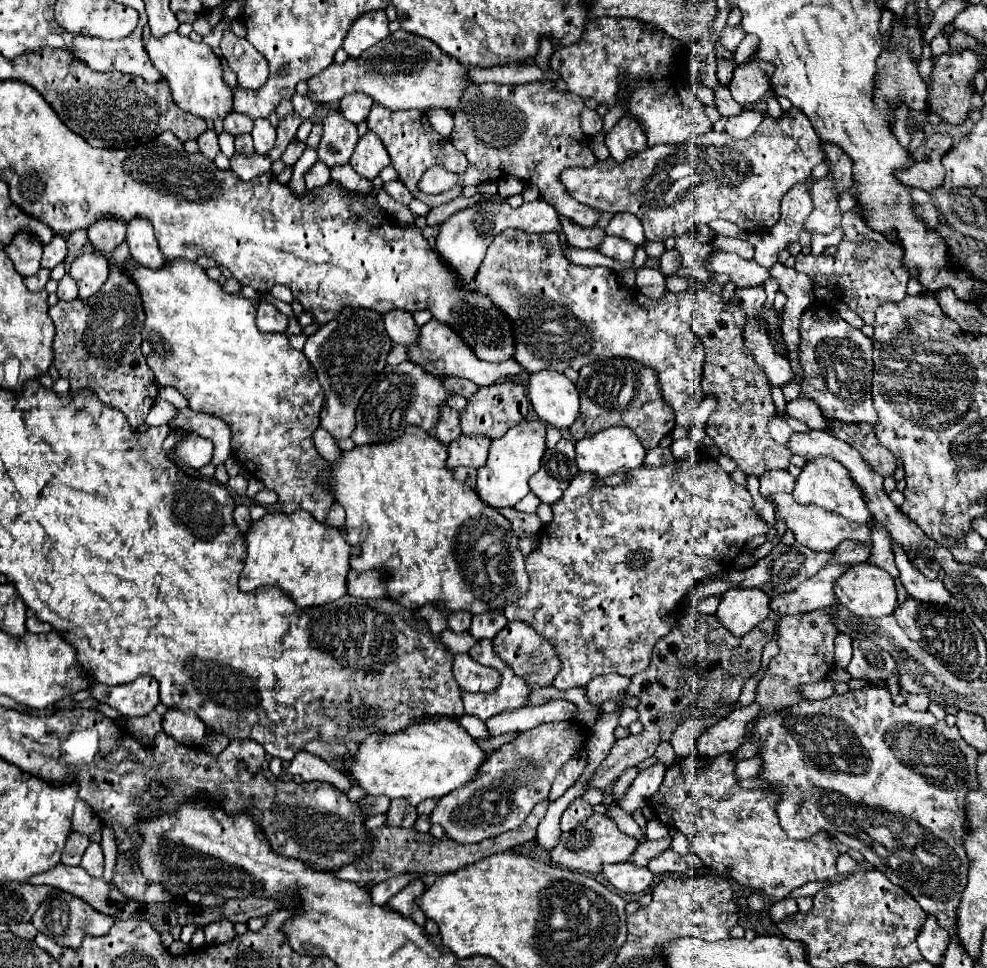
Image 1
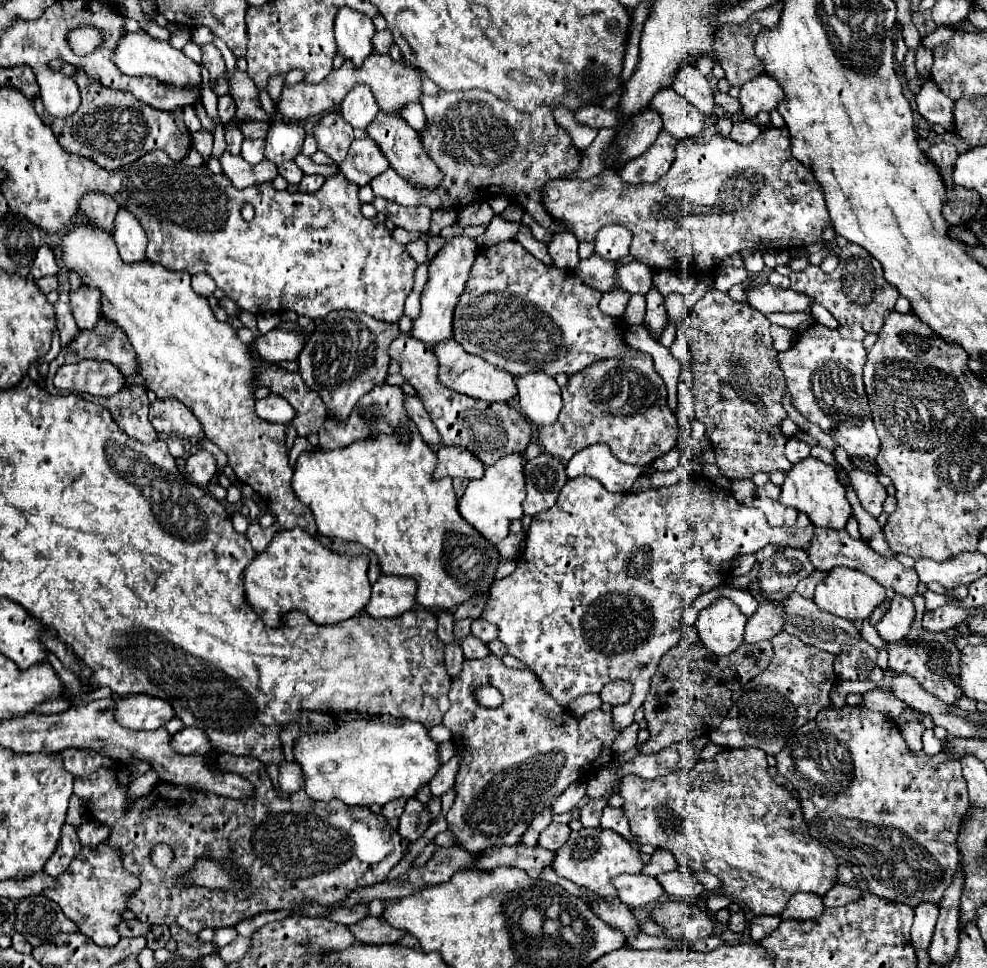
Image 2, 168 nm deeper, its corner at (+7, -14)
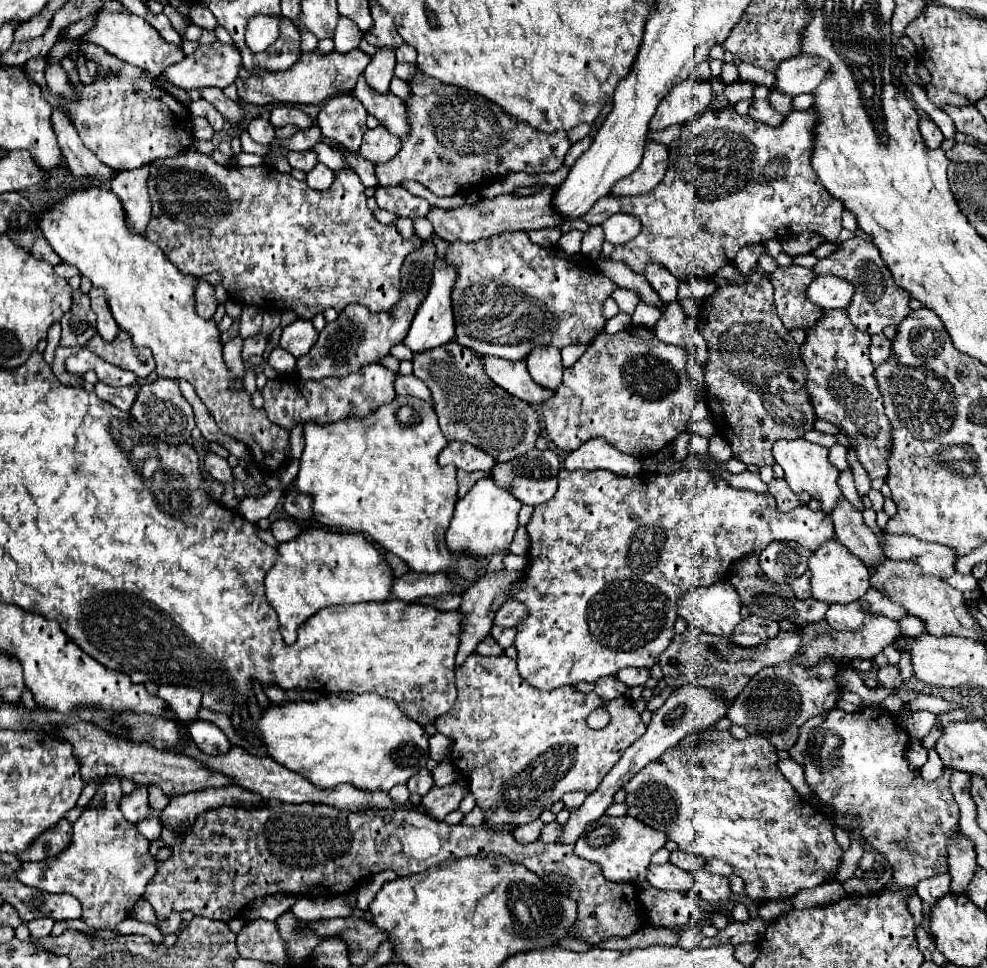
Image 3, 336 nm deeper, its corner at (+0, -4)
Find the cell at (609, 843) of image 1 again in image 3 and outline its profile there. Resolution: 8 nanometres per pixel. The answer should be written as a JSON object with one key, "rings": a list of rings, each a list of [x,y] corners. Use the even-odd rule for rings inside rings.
{"rings":[[[602,815],[600,819],[592,821],[584,829],[584,833],[578,837],[578,841],[574,843],[574,853],[586,861],[600,865],[600,871],[608,881],[614,881],[614,883],[630,881],[632,885],[636,885],[644,881],[644,873],[646,873],[646,867],[650,865],[650,857],[660,847],[664,847],[664,843],[666,843],[666,833],[652,829],[634,817]]]}

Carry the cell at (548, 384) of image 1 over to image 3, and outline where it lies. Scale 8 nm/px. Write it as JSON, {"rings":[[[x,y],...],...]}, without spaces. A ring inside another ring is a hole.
{"rings":[[[540,347],[534,349],[526,357],[526,365],[530,371],[530,377],[544,389],[556,391],[562,383],[562,361],[560,361],[560,349],[552,347]]]}

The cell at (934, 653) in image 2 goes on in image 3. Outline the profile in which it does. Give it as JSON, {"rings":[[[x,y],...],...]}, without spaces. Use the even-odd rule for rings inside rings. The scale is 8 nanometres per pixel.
{"rings":[[[886,665],[882,669],[878,669],[878,685],[880,687],[898,687],[902,683],[900,677],[900,667],[898,665]]]}

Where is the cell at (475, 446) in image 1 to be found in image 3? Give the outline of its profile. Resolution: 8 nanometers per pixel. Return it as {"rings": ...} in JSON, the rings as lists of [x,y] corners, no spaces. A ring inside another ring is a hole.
{"rings":[[[452,441],[442,449],[442,453],[438,455],[438,463],[454,465],[464,471],[484,471],[484,473],[490,473],[490,469],[496,465],[496,461],[482,449],[458,441]]]}

